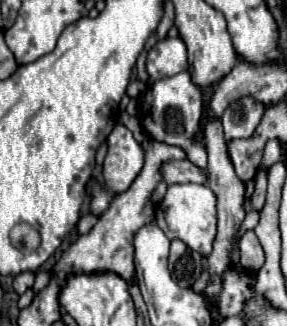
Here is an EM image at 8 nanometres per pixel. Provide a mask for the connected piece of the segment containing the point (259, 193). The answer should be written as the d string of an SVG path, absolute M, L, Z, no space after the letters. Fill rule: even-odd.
M258 170L256 184L254 184L254 194L252 194L252 206L254 206L254 210L258 210L258 212L262 210L264 198L266 198L266 172Z

